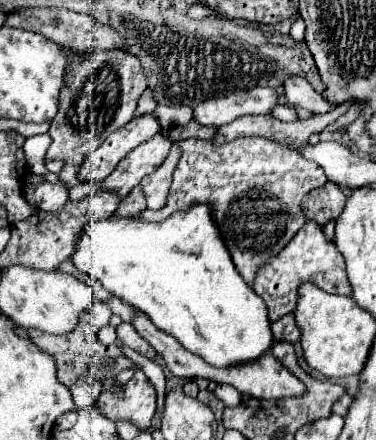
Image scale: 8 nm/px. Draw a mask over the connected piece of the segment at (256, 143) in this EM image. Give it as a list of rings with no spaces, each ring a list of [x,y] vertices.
[[[261,136],[235,138],[225,144],[187,138],[179,142],[179,150],[181,156],[173,172],[173,184],[165,208],[143,210],[137,220],[161,222],[177,210],[189,210],[193,202],[207,204],[235,268],[251,286],[255,272],[269,258],[277,256],[277,252],[281,252],[305,224],[301,198],[309,190],[327,182],[325,172],[315,162],[305,160],[299,152]]]

